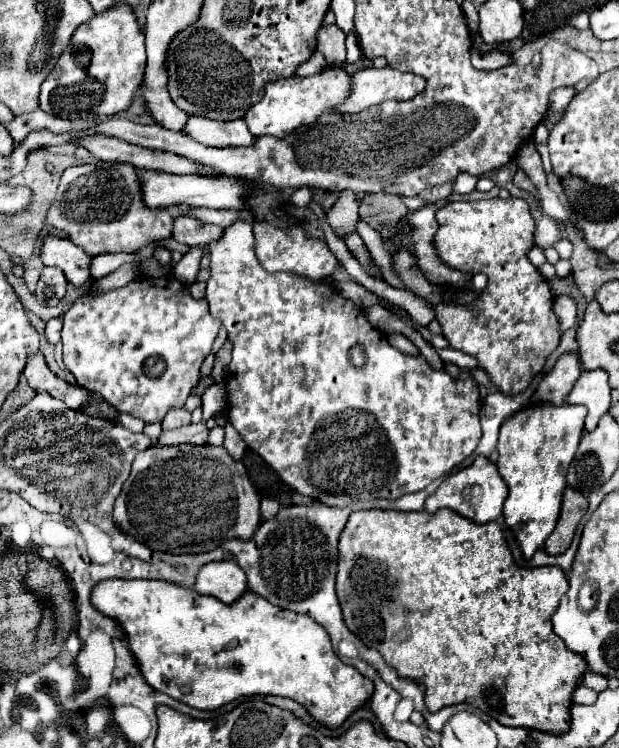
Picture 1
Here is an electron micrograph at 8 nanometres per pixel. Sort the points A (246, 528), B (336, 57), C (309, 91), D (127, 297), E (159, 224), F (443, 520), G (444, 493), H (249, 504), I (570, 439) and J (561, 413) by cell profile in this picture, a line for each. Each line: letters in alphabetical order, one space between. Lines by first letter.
A H
B
C
D
E
F
G
I J

